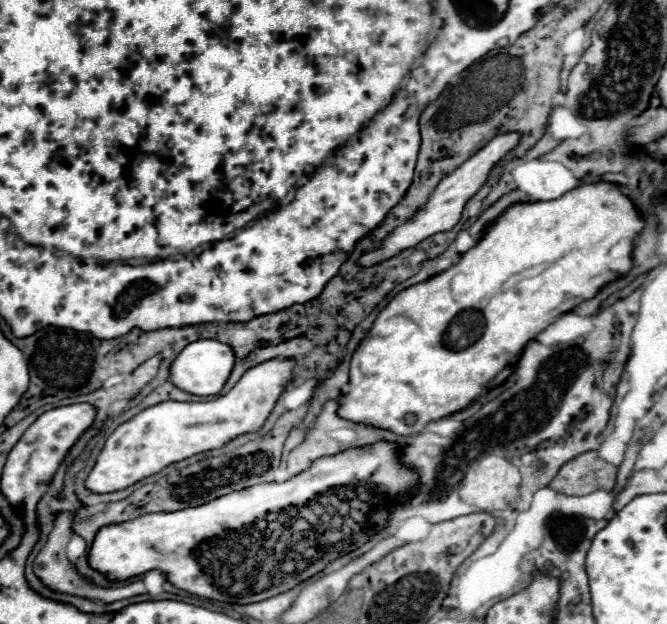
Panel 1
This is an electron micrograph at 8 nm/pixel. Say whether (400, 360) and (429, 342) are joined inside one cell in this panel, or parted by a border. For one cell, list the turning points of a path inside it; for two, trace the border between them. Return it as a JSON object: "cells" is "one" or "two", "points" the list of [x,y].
{"cells":"one","points":[[413,345]]}

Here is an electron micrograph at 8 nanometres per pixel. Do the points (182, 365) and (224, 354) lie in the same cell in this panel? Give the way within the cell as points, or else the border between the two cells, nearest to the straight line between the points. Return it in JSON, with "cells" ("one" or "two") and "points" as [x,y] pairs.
{"cells":"one","points":[[205,363]]}

